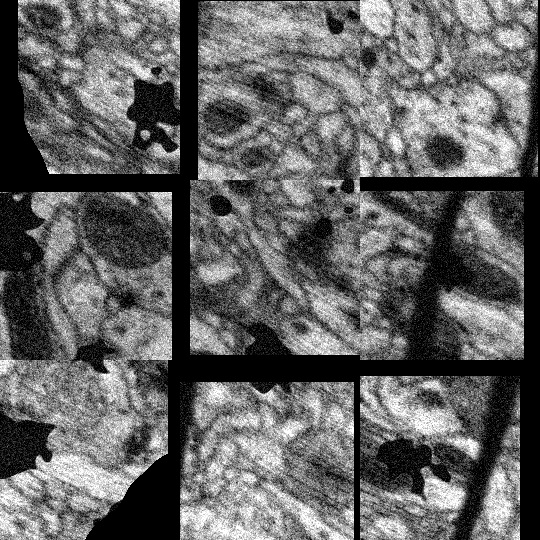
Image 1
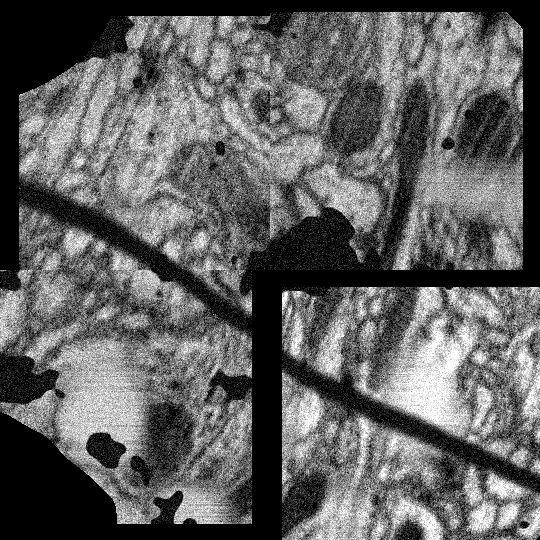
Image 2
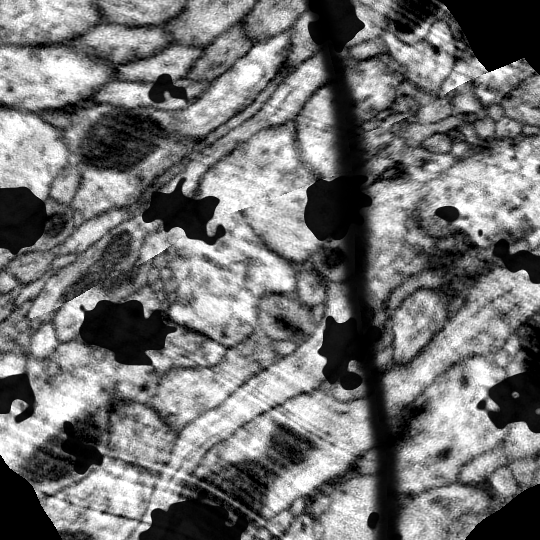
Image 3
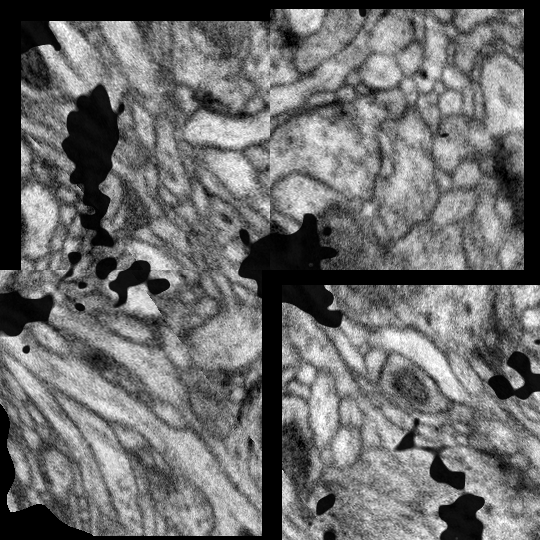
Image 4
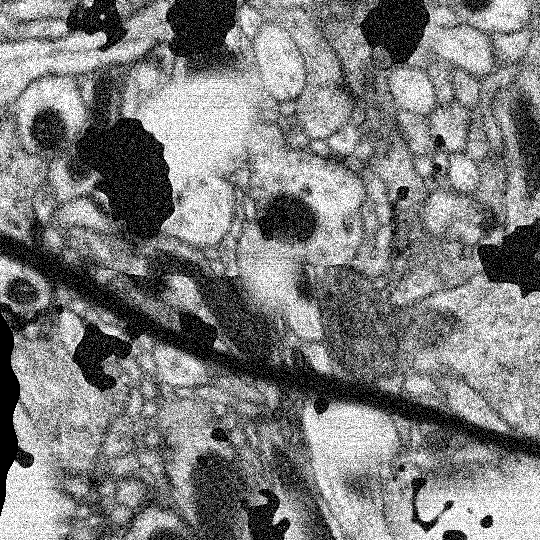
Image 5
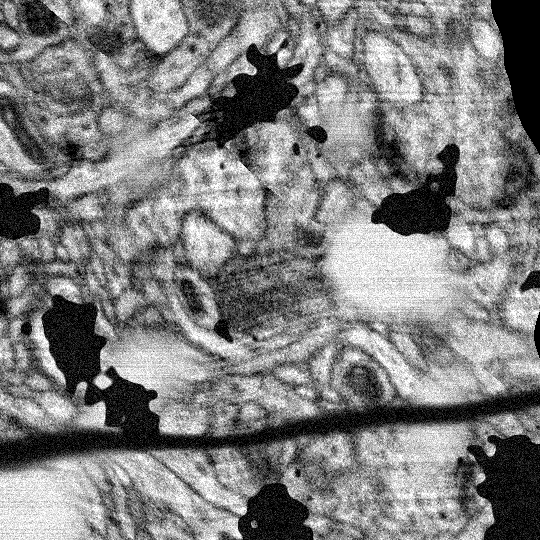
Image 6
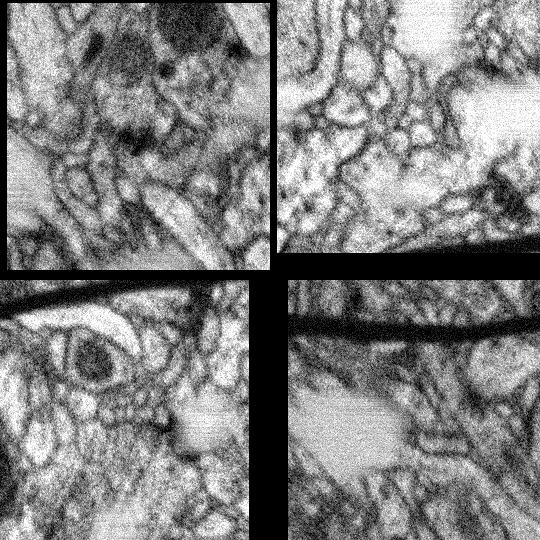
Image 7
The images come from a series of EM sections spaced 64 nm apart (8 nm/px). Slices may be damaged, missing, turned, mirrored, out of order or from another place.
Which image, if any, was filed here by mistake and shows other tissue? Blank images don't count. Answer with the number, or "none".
3

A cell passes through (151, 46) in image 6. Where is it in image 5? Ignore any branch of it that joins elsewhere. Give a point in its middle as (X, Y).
(278, 61)

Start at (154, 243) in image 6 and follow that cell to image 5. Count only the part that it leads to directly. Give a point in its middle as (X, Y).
(304, 204)

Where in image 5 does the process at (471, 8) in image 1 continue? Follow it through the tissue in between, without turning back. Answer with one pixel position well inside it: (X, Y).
(411, 91)

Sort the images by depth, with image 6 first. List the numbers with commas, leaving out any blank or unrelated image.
6, 4, 7, 2, 1, 5

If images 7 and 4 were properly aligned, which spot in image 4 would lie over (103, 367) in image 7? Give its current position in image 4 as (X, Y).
(419, 395)

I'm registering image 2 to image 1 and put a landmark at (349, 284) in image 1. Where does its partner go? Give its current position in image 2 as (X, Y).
(347, 374)

